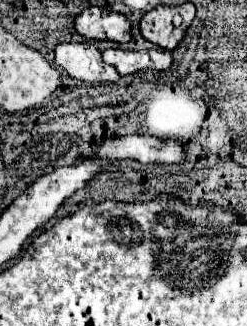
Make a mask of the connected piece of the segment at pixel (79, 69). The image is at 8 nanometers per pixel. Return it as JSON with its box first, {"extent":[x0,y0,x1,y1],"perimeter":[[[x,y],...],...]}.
{"extent":[55,42,119,84],"perimeter":[[[61,42],[55,48],[55,64],[75,80],[89,84],[111,84],[119,80],[117,70],[101,60],[101,52],[91,42]]]}

